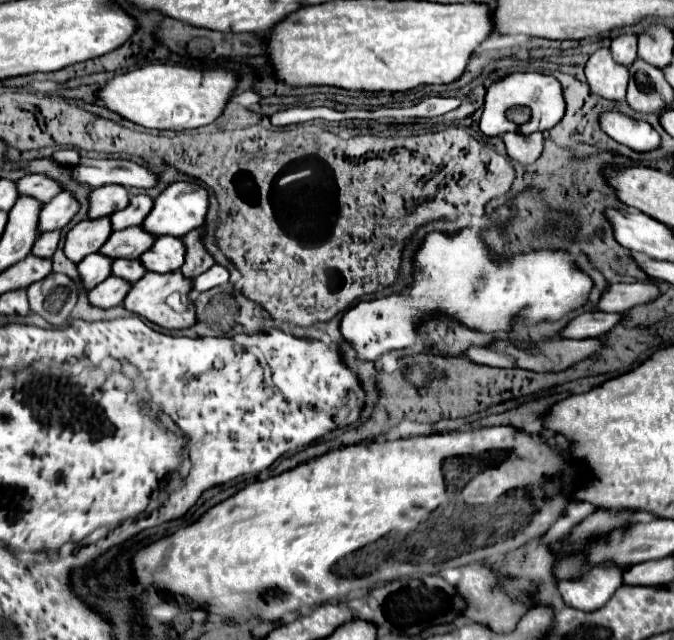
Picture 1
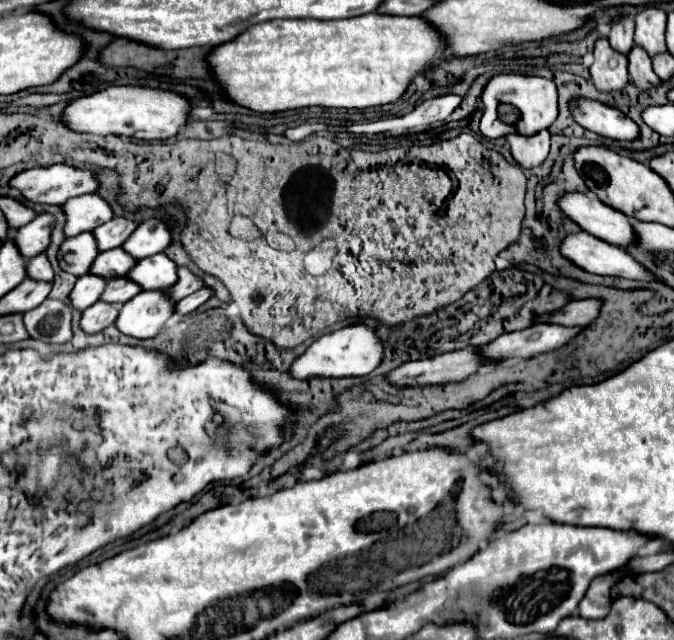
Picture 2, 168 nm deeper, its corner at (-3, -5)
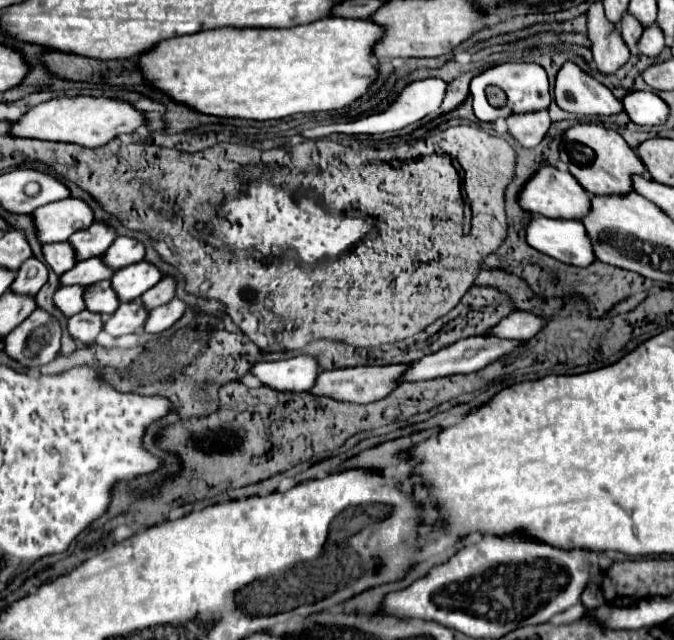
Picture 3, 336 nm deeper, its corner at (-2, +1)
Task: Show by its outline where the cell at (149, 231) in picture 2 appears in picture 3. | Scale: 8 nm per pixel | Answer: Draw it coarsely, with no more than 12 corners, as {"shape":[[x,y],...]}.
{"shape":[[117,237],[101,261],[119,271],[145,257],[133,237]]}

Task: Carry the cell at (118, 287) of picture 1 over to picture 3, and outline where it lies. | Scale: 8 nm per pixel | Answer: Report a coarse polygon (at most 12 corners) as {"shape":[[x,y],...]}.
{"shape":[[97,313],[73,315],[67,321],[71,339],[91,345],[101,329]]}

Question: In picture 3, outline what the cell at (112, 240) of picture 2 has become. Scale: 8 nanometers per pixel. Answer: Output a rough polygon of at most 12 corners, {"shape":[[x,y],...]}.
{"shape":[[93,223],[73,233],[75,259],[101,257],[113,243],[111,227]]}

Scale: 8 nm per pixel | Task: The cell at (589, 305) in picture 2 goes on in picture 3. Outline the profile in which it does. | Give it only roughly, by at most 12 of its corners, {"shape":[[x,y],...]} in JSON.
{"shape":[[509,313],[483,335],[529,341],[541,319],[533,313]]}

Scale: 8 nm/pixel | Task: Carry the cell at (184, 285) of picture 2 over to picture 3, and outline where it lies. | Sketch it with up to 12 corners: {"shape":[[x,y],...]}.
{"shape":[[165,277],[139,299],[147,311],[169,303],[175,281]]}

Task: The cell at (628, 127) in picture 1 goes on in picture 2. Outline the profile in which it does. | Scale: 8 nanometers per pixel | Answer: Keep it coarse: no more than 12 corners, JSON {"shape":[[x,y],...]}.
{"shape":[[578,99],[570,109],[588,131],[640,139],[640,127],[614,107]]}

